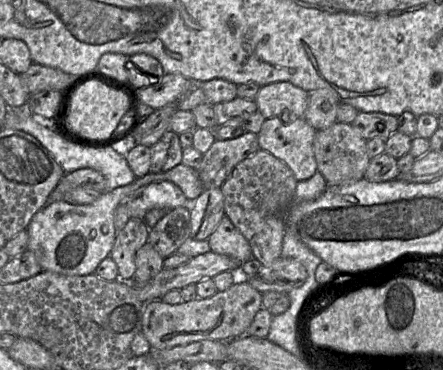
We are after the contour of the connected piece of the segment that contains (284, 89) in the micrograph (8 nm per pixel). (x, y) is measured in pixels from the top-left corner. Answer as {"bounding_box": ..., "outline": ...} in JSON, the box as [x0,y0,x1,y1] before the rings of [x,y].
{"bounding_box":[254,81,309,119],"outline":[[[288,81],[261,86],[254,98],[258,111],[265,119],[279,116],[283,111],[292,111],[303,117],[308,106],[309,93]]]}

